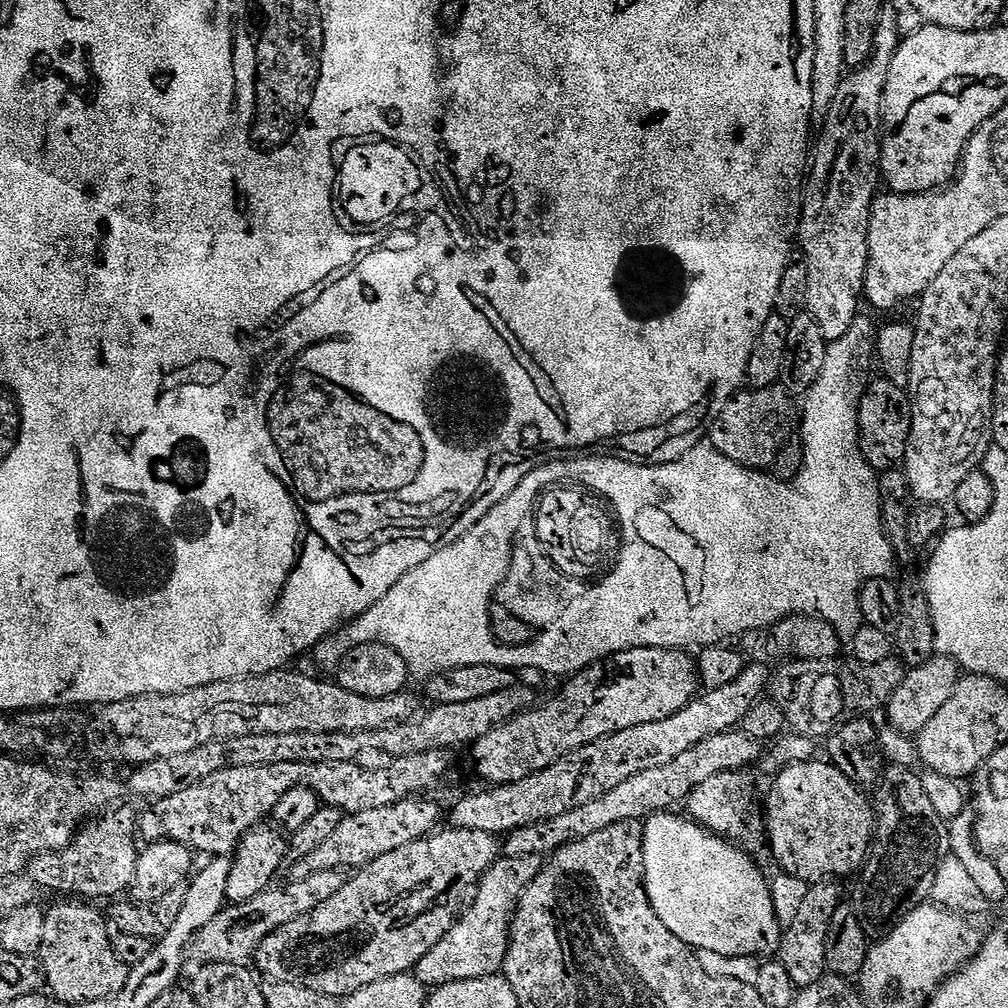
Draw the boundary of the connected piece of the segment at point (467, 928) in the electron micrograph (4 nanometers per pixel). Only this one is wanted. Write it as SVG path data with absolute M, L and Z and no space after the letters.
M504 856L493 864L475 889L476 901L467 905L466 911L440 939L438 946L418 961L414 975L426 986L439 986L449 980L481 980L483 976L497 975L503 969L508 953L508 934L516 905L520 903L521 894L532 885L532 879L540 875L540 864L542 860L539 856Z

